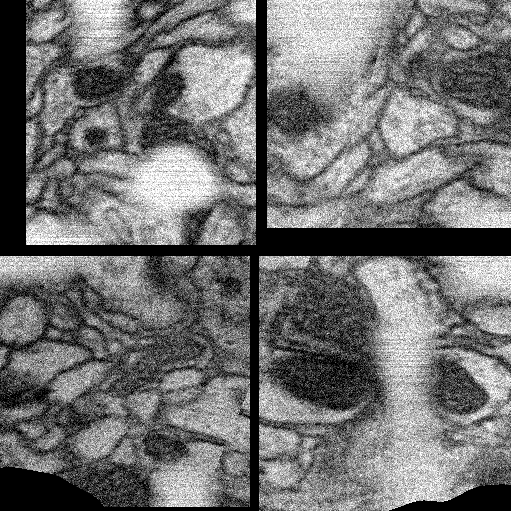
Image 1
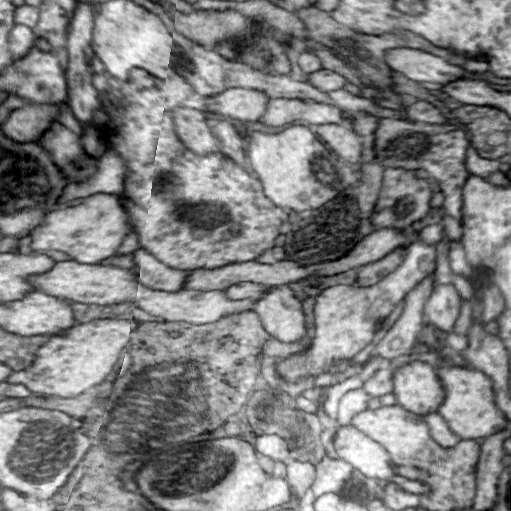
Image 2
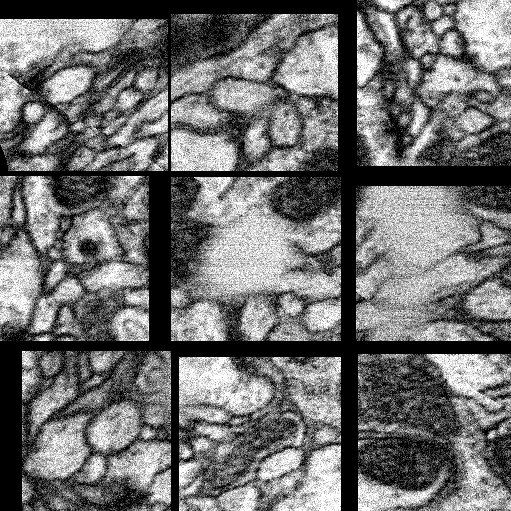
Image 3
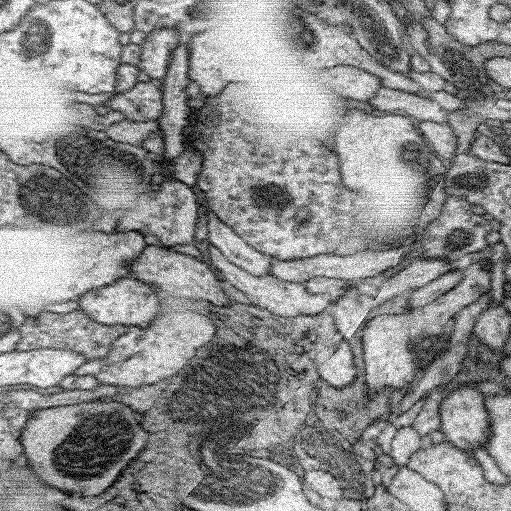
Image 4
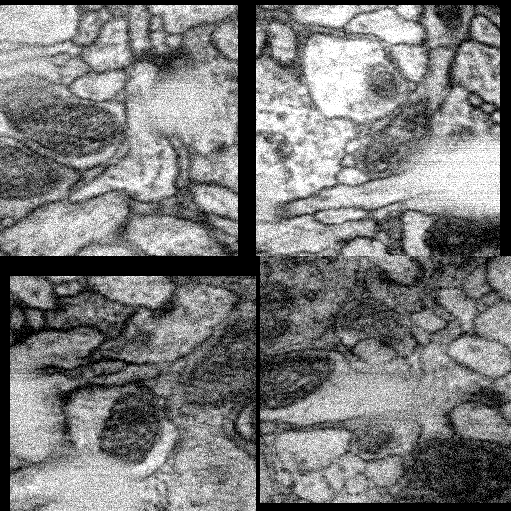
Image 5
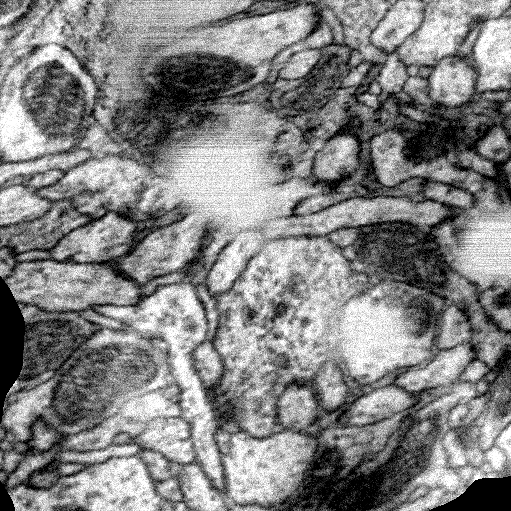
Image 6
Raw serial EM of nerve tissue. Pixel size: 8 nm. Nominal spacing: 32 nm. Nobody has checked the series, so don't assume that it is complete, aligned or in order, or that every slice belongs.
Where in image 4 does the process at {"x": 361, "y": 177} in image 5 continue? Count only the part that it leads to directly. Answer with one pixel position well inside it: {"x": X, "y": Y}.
{"x": 353, "y": 245}

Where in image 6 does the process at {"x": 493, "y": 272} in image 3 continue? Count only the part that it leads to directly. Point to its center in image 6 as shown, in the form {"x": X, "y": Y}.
{"x": 165, "y": 249}

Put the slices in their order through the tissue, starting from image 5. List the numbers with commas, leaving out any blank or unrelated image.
5, 6, 4, 2, 1, 3

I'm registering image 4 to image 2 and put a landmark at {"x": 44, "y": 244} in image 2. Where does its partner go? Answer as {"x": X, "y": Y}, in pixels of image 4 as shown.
{"x": 133, "y": 224}

